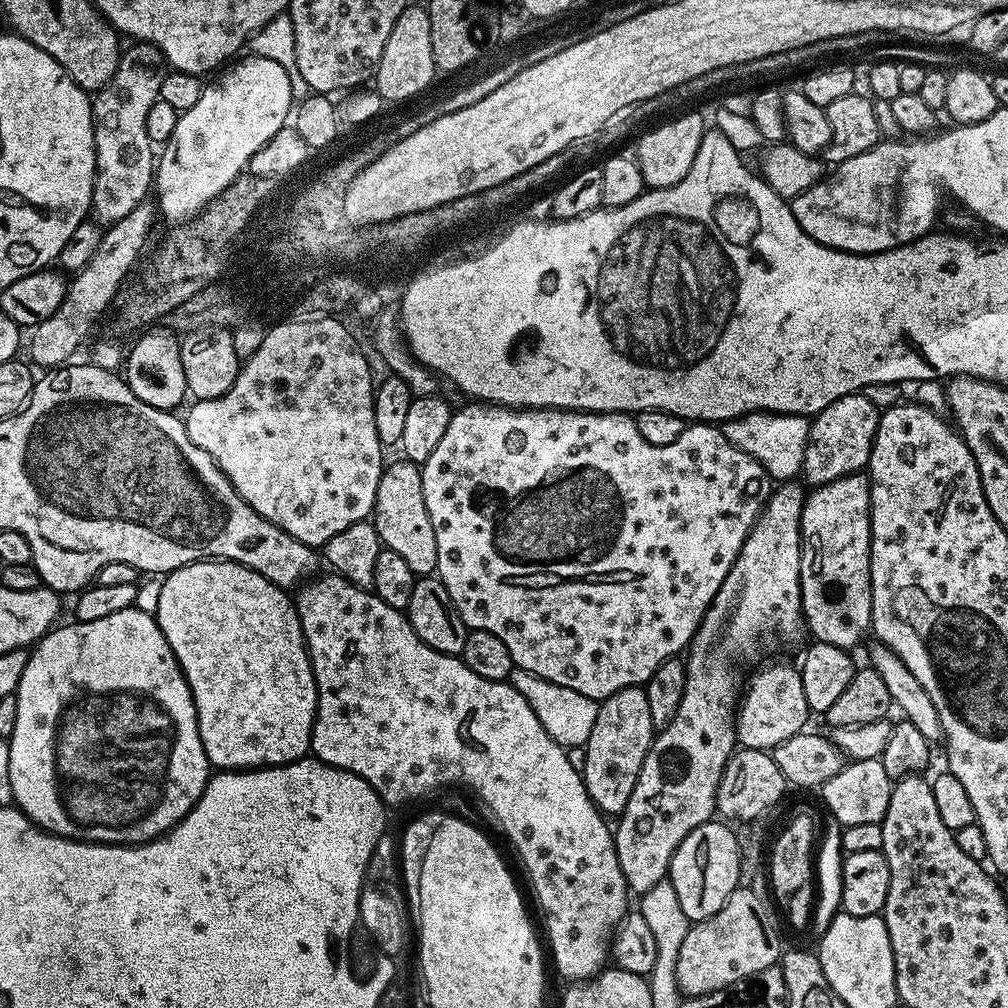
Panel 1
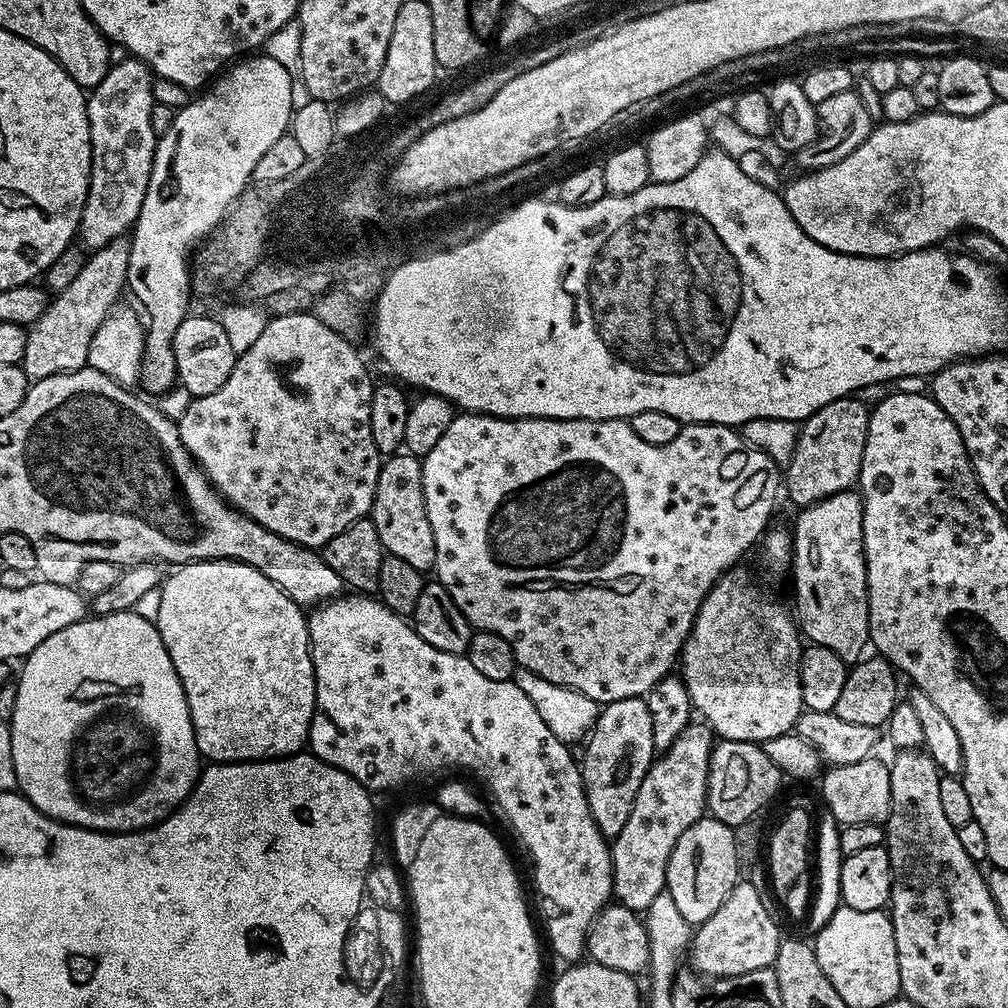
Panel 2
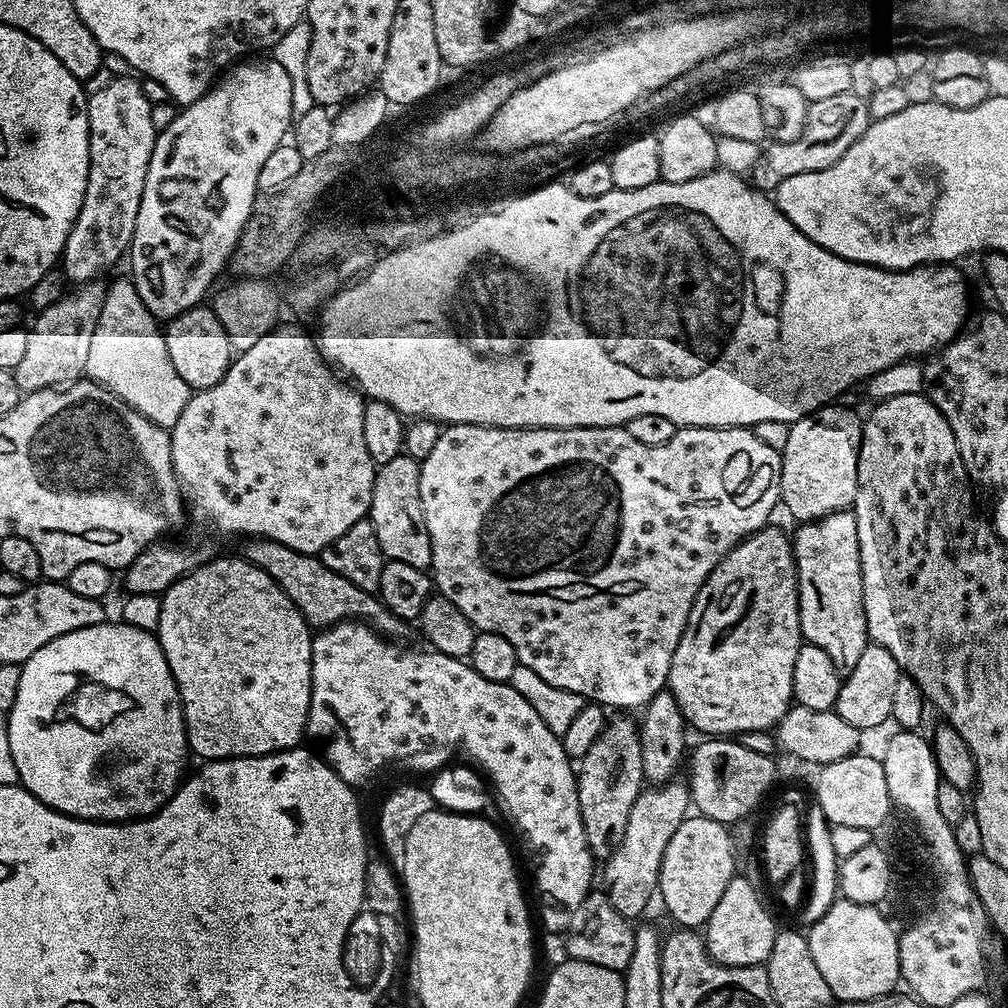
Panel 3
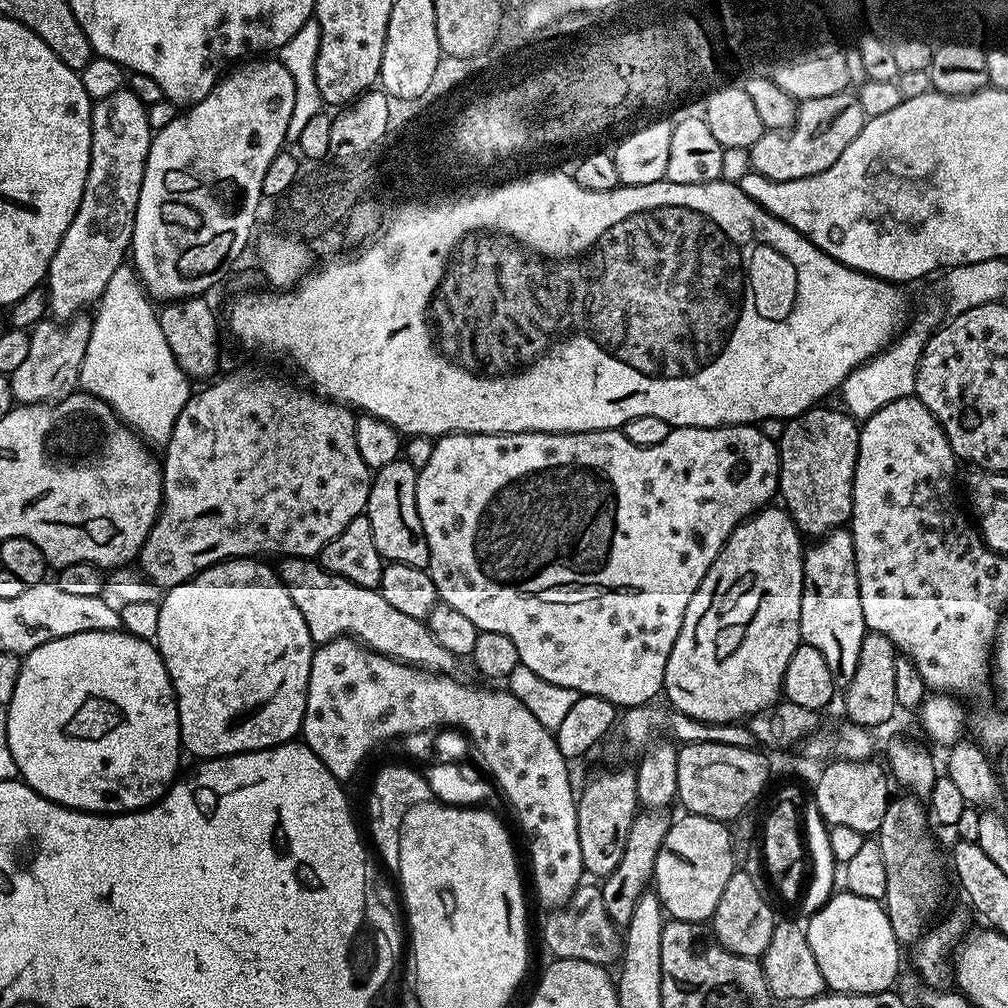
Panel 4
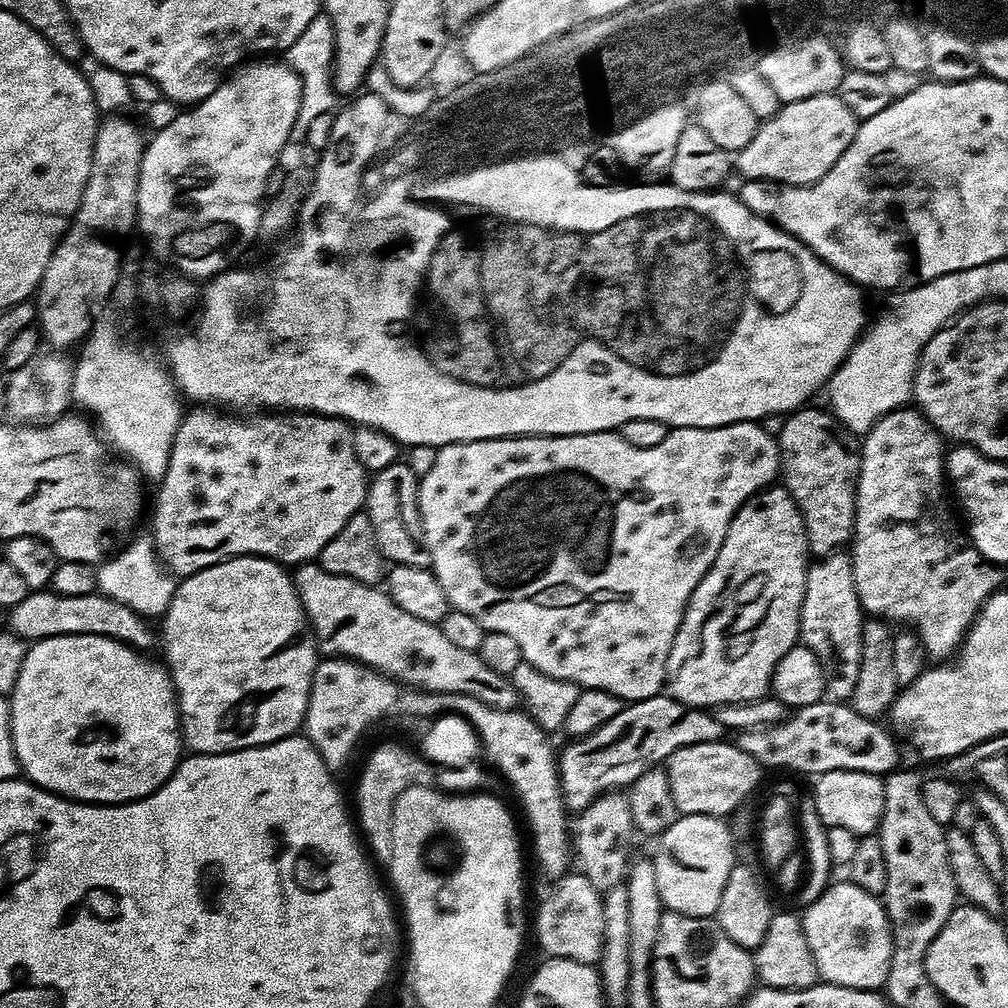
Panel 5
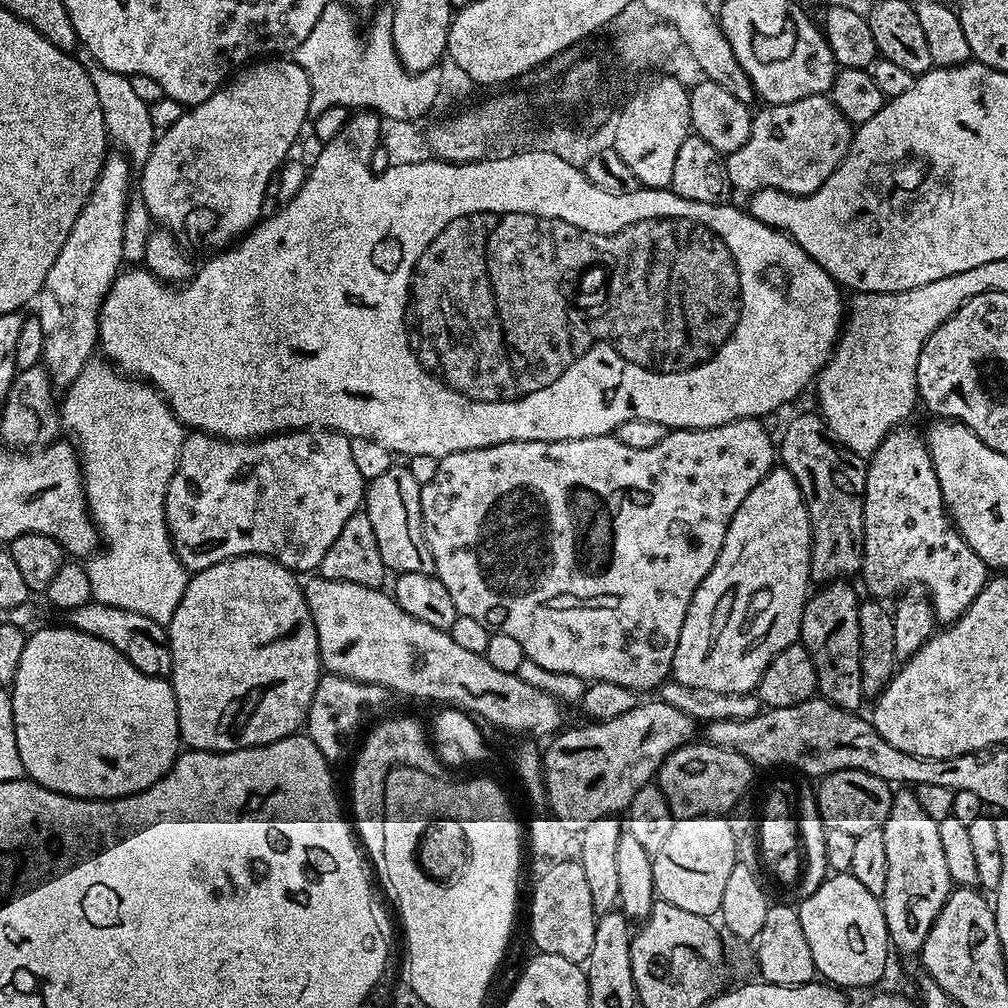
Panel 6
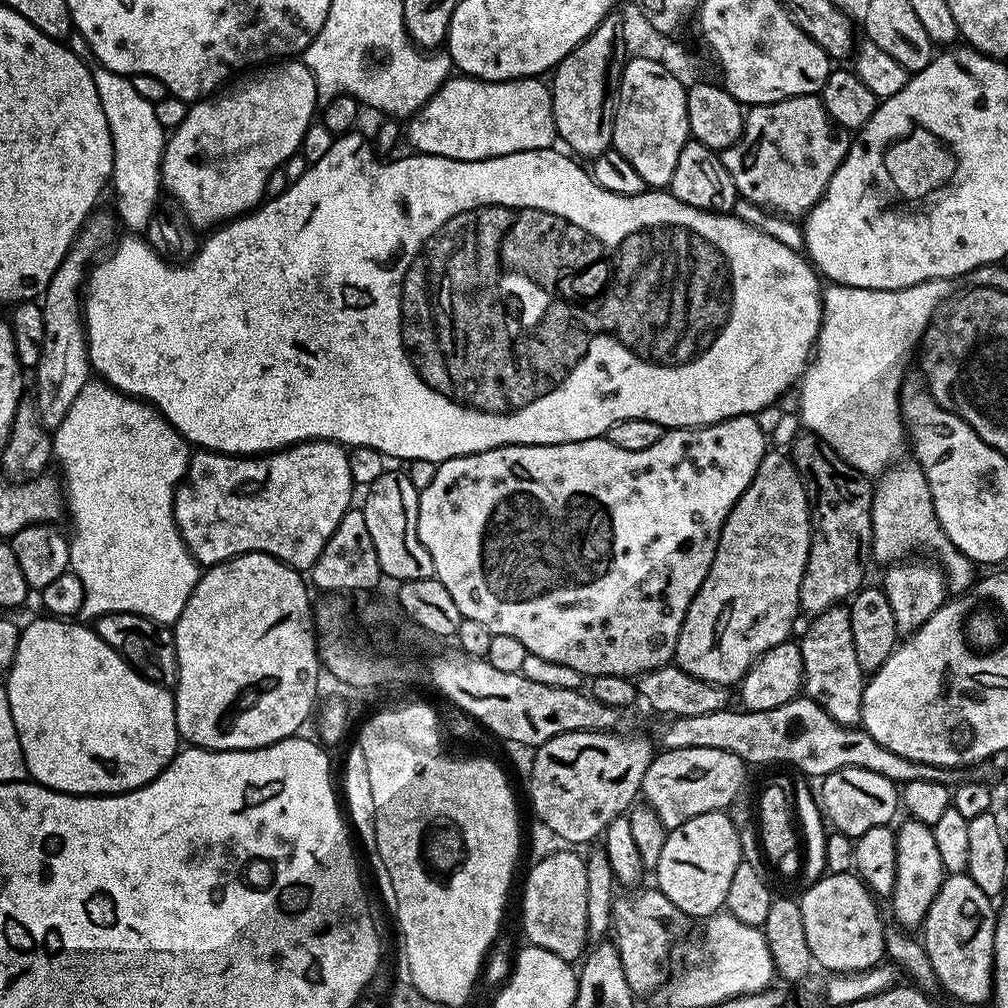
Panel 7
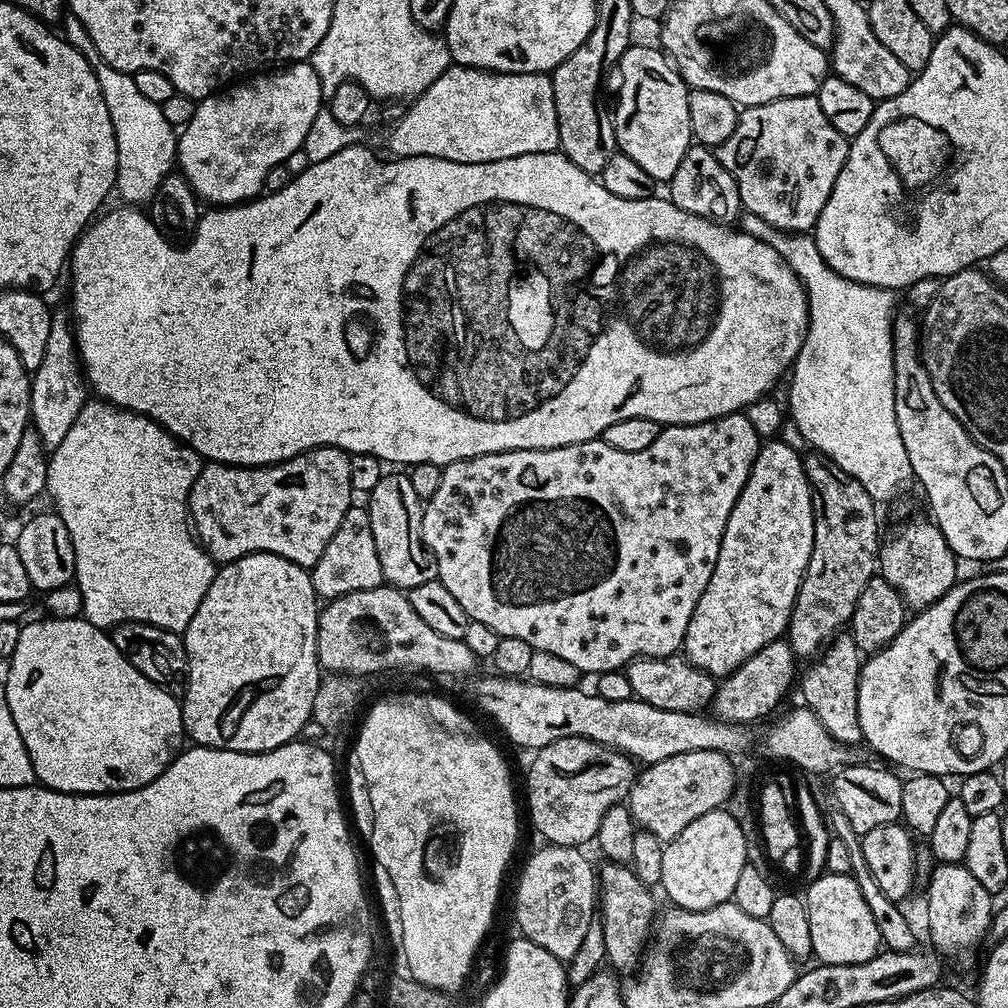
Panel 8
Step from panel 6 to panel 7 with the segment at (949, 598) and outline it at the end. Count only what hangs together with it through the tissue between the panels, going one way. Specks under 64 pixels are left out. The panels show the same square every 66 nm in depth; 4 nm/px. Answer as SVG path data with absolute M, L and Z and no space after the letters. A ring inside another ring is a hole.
M900 458L892 467L881 472L872 494L872 555L871 559L887 566L913 555L912 548L925 548L937 556L949 593L959 594L974 583L974 565L946 538L934 510L930 482L915 458Z

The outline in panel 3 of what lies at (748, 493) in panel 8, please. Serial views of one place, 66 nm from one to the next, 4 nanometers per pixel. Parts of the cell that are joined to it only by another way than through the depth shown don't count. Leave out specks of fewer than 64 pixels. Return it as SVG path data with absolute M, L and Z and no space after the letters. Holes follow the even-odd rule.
M761 526L753 536L736 543L734 550L730 550L712 567L712 572L704 580L702 590L694 598L694 606L690 610L690 618L686 622L686 630L678 642L678 650L674 650L674 658L670 662L670 674L666 685L667 691L678 698L678 706L682 710L685 721L692 724L700 732L708 732L712 738L728 738L742 732L766 732L775 729L781 718L788 713L794 703L794 661L798 658L798 650L802 643L800 634L800 591L796 581L796 558L792 551L792 540L780 528Z

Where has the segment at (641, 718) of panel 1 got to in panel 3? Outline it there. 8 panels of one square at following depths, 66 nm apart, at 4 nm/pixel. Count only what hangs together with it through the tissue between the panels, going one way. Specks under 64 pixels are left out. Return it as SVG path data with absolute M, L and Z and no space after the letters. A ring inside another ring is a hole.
M616 714L612 721L601 730L596 736L596 741L589 746L584 752L584 757L581 758L580 764L578 760L578 771L576 774L576 789L578 790L578 806L582 814L582 824L586 830L586 840L592 851L592 855L597 861L606 862L618 850L618 846L622 846L622 837L626 834L626 822L630 822L630 810L634 810L634 802L639 798L641 792L645 791L646 781L644 779L644 771L642 770L642 742L640 741L640 729L635 719L631 720L631 715Z

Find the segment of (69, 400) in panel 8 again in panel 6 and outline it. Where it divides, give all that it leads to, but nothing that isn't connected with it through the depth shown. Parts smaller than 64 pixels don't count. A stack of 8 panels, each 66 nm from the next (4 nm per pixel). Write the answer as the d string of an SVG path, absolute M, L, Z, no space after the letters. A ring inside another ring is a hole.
M120 150L109 151L105 156L94 190L66 242L62 242L62 250L58 250L58 258L54 258L54 266L50 266L50 274L46 274L46 282L34 301L34 314L42 322L42 360L56 390L70 387L98 348L100 307L125 263L122 236L130 197L128 166L130 160Z

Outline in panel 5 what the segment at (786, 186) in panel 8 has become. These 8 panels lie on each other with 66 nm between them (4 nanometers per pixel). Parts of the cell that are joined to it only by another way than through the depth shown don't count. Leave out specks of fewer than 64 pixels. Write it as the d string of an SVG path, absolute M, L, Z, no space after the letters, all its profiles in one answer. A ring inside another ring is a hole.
M836 92L814 94L810 98L781 103L780 108L769 120L759 121L754 138L746 142L742 151L735 153L735 171L745 180L777 180L779 184L812 184L818 178L822 178L822 174L826 174L826 170L830 170L830 166L834 166L834 162L838 162L842 154L846 154L846 146L854 142L857 127L858 121L854 110L850 110L850 106L846 106L846 102L842 102L842 98Z

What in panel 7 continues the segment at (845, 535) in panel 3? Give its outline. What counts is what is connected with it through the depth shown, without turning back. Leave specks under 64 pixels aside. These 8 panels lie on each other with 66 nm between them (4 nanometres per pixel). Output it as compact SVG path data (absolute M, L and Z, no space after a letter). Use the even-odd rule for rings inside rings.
M837 606L815 617L799 641L804 667L803 695L812 699L834 722L848 728L860 724L862 694L866 674L858 666L858 654L854 654L854 634L850 630L850 614L847 607Z

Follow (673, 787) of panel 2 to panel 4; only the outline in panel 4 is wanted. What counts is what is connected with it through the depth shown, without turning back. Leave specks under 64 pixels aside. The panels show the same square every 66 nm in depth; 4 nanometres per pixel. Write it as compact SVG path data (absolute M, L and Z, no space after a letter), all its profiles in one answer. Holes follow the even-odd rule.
M644 810L637 815L630 826L630 838L626 838L626 850L622 850L622 862L610 875L603 877L600 893L602 902L606 902L606 910L610 918L618 926L627 926L634 914L634 906L638 906L638 898L649 891L656 871L658 850L666 838L670 827L670 820L656 810Z

